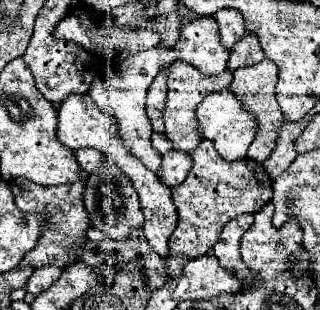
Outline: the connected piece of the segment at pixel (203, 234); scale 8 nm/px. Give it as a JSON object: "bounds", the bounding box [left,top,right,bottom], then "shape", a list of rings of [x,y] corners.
{"bounds":[165,139,271,277],"shape":[[[201,139],[197,149],[191,151],[191,157],[193,167],[187,179],[171,189],[179,213],[179,225],[169,239],[171,253],[165,259],[169,277],[179,277],[189,259],[209,253],[227,221],[243,213],[257,213],[257,209],[271,201],[271,177],[261,169],[261,163],[249,159],[227,163],[207,139]]]}

